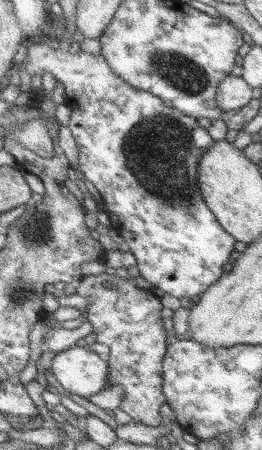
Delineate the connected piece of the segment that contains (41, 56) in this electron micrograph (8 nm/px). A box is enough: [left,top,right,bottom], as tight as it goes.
[16,39,236,301]

